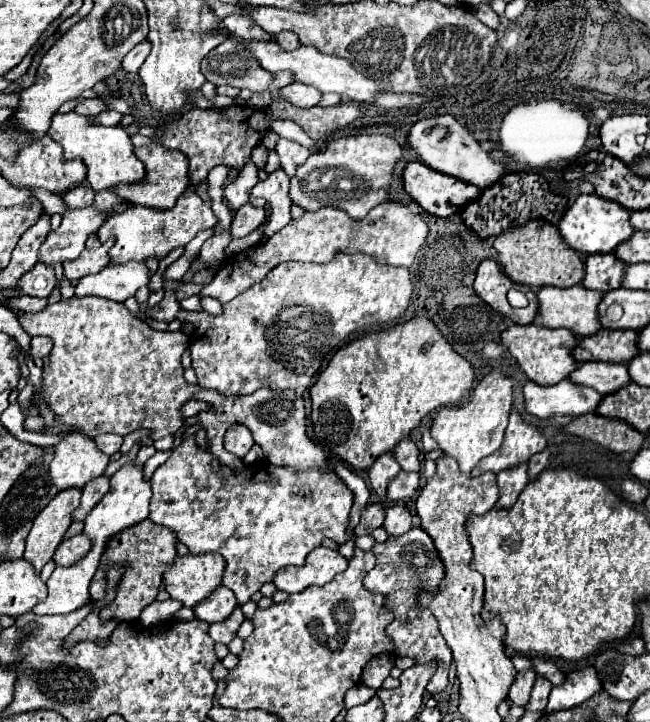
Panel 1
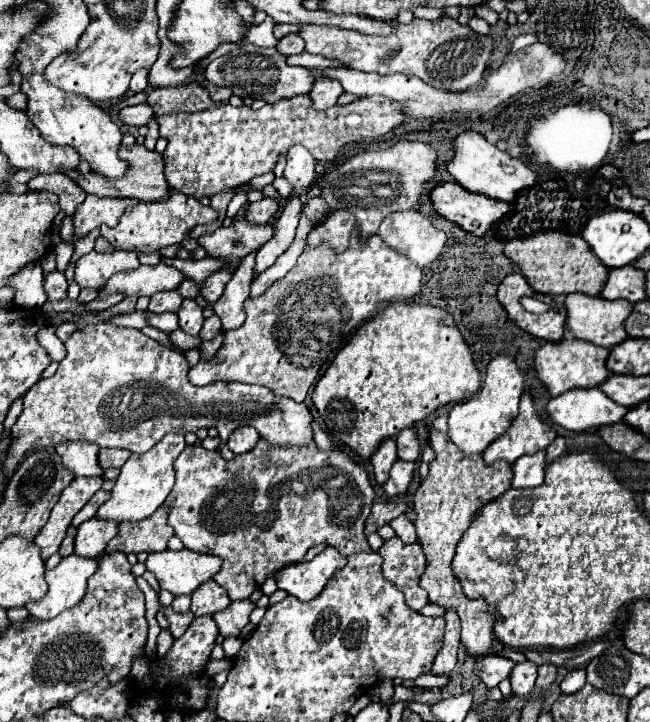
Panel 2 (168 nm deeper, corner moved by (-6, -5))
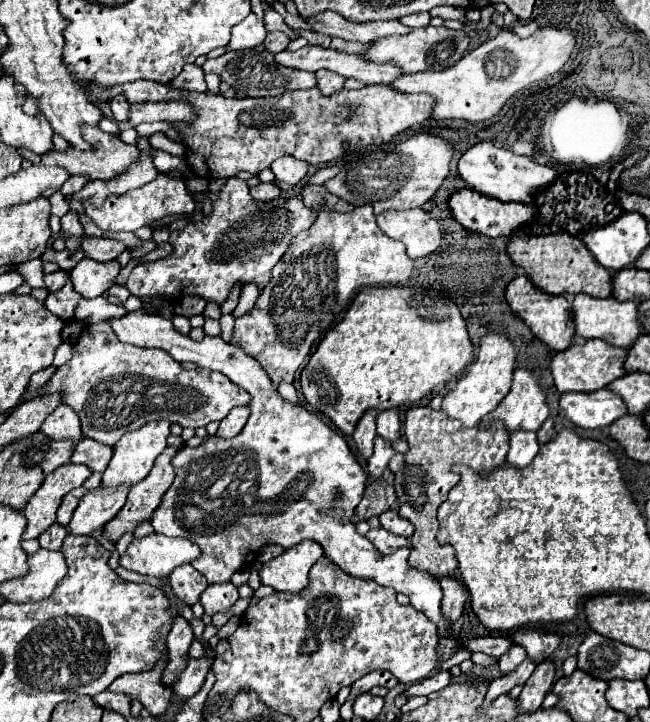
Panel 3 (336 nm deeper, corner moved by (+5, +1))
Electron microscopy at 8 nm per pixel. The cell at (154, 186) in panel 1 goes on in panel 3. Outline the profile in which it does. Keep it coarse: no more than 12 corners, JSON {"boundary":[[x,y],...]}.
{"boundary":[[85,128],[93,150],[23,152],[33,164],[71,176],[111,180],[139,160],[137,146],[99,128]]}

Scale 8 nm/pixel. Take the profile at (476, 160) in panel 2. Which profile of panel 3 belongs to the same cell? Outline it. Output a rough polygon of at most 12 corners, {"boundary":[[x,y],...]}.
{"boundary":[[489,140],[459,160],[459,178],[503,202],[533,202],[557,170]]}

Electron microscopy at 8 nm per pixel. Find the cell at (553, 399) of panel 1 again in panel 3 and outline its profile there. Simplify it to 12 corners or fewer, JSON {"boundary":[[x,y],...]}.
{"boundary":[[607,388],[565,392],[565,418],[581,428],[605,428],[627,414]]}

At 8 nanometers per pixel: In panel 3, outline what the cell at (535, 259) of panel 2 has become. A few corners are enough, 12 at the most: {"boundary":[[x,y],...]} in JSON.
{"boundary":[[509,236],[509,258],[549,294],[611,296],[581,238]]}

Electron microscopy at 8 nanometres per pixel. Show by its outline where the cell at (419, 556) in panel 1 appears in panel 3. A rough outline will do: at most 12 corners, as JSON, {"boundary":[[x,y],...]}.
{"boundary":[[369,530],[367,538],[381,554],[409,548],[411,542],[387,530]]}

